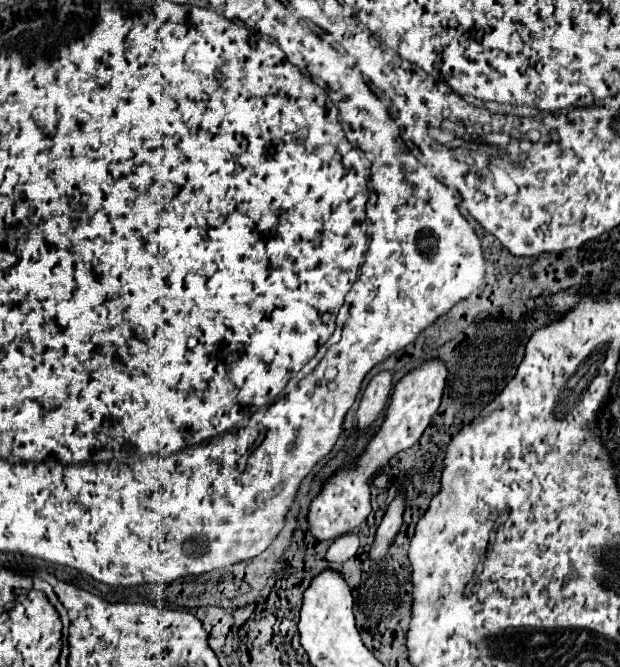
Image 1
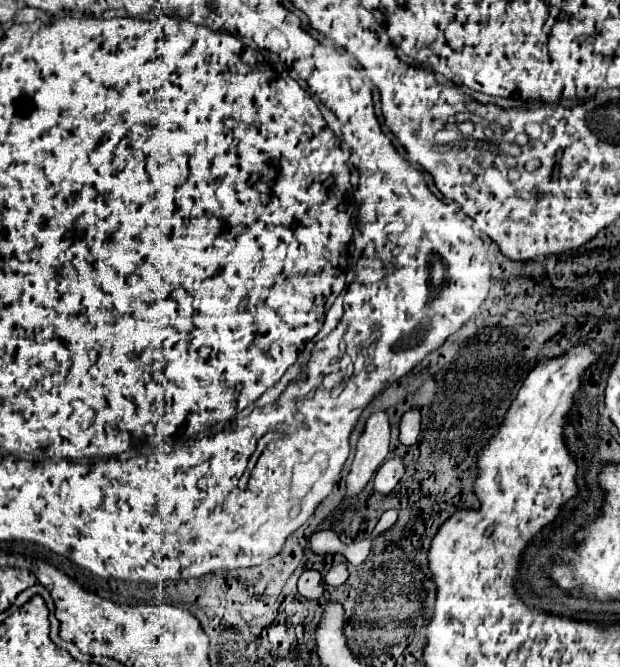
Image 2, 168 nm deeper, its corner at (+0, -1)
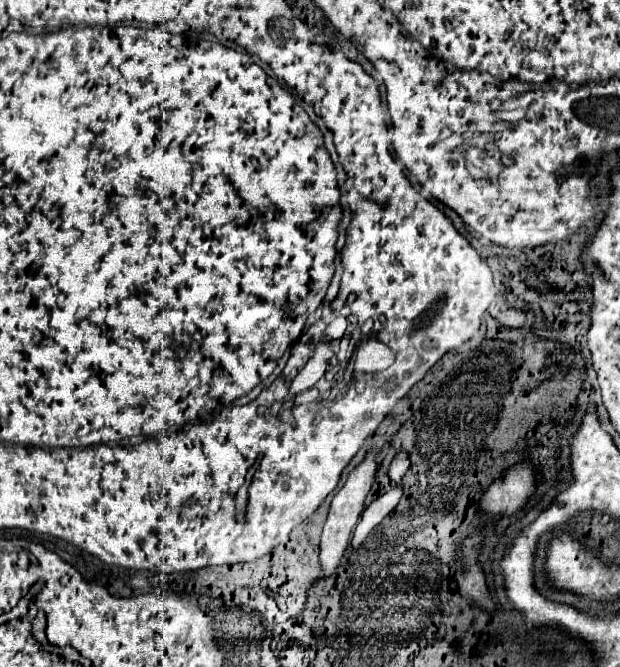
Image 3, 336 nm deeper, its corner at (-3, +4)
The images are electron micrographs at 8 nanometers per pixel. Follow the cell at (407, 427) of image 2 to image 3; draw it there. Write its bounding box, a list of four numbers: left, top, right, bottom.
[387,450,411,482]

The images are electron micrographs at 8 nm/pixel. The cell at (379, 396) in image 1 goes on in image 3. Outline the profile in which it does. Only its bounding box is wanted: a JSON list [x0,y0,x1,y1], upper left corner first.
[321,450,379,576]

